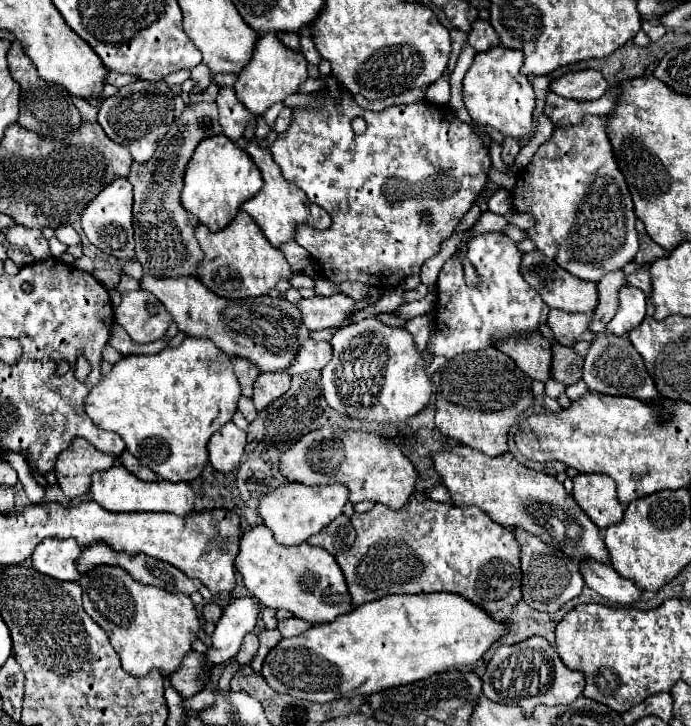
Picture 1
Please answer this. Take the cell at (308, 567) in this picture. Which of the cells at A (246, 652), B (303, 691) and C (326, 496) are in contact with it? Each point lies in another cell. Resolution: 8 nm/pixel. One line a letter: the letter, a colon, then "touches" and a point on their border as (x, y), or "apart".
A: apart
B: touches (335, 617)
C: touches (278, 542)

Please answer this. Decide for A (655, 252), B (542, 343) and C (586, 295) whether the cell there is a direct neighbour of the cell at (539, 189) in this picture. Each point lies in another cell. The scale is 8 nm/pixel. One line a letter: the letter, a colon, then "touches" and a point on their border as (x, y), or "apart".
A: touches (639, 248)
B: apart
C: touches (564, 268)

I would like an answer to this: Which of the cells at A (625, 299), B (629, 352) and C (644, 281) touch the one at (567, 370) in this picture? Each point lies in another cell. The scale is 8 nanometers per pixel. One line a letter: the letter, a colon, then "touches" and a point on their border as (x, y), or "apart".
A: apart
B: touches (581, 367)
C: apart

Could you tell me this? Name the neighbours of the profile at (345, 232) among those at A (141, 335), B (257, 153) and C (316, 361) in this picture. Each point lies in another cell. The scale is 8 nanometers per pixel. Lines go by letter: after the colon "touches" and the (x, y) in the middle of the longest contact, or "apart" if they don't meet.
A: apart
B: touches (305, 196)
C: apart

